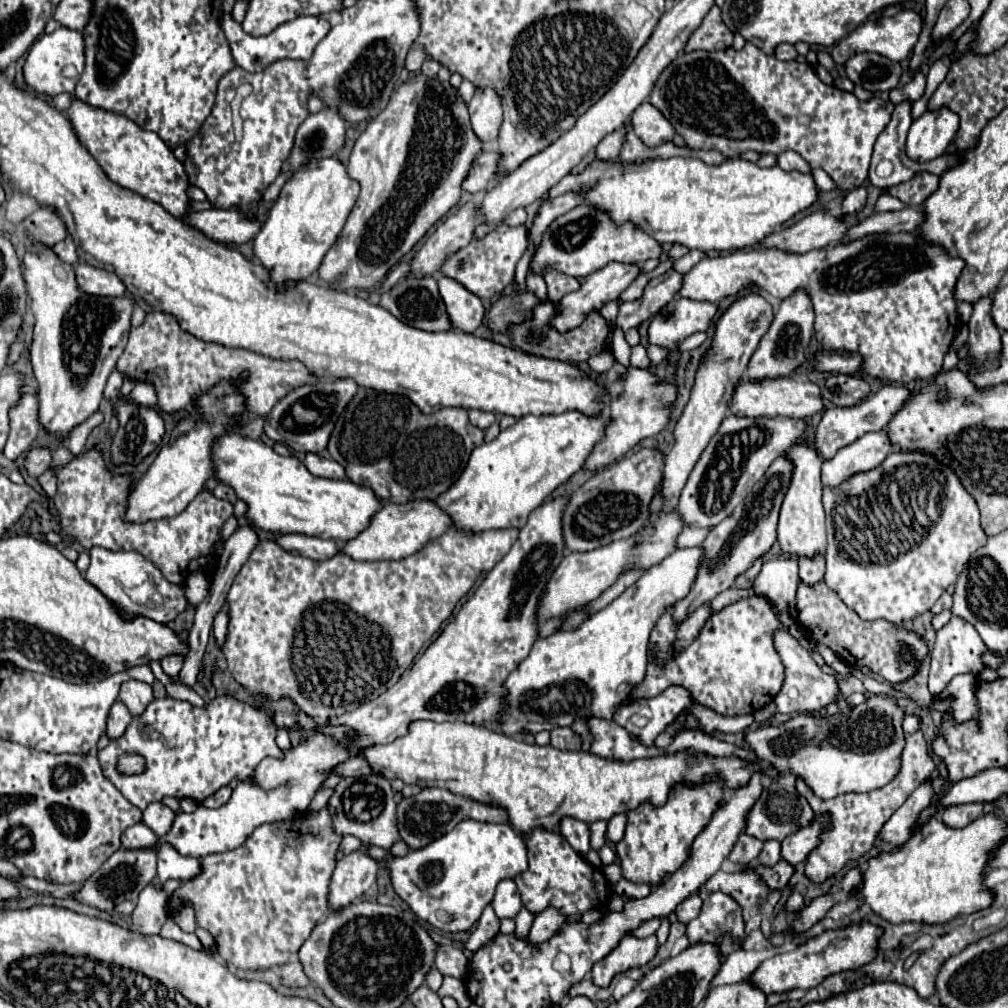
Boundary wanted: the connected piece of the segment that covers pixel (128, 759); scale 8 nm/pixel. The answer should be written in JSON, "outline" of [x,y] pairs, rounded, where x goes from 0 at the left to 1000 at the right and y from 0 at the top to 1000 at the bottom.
{"outline":[[[124,748],[124,750],[118,750],[116,764],[118,764],[120,768],[124,768],[124,770],[140,768],[140,766],[144,766],[144,754],[140,754],[140,750],[136,750],[136,748]]]}

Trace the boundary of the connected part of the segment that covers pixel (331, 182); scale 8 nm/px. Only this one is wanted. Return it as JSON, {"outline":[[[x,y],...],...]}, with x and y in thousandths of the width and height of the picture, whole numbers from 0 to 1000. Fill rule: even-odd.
{"outline":[[[332,155],[320,157],[316,161],[311,159],[303,167],[291,173],[291,177],[281,185],[279,194],[267,208],[267,216],[263,218],[259,230],[251,238],[251,252],[267,268],[273,290],[283,290],[287,286],[285,280],[301,280],[314,270],[322,250],[332,242],[336,230],[340,228],[354,192],[356,192],[356,185],[344,175],[344,167]]]}

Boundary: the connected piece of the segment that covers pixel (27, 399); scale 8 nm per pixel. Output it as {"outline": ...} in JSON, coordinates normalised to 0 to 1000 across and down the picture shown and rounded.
{"outline":[[[25,391],[21,399],[11,407],[11,431],[3,444],[9,456],[17,456],[25,446],[31,444],[39,431],[37,419],[37,395]]]}

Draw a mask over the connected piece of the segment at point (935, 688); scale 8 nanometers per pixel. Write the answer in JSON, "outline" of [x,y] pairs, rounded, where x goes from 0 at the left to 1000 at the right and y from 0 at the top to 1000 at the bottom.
{"outline":[[[945,611],[941,615],[941,619],[930,627],[930,633],[926,639],[926,649],[924,649],[926,651],[924,653],[926,667],[922,665],[922,687],[934,688],[947,671],[973,667],[975,665],[973,663],[973,647],[977,647],[977,639],[975,639],[973,631],[969,629],[969,625],[961,617]]]}

